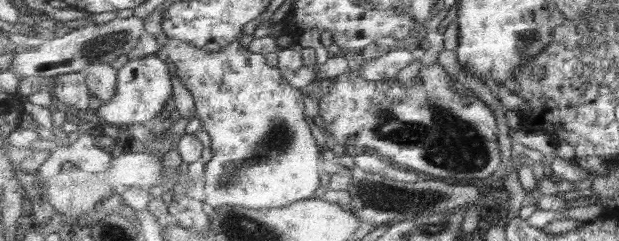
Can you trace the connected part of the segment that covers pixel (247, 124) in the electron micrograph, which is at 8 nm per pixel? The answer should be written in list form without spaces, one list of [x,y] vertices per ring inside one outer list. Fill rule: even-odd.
[[[167,38],[167,42],[163,47],[160,47],[158,53],[160,58],[167,62],[173,63],[176,69],[176,76],[181,79],[184,89],[189,91],[194,98],[196,106],[196,116],[201,121],[202,130],[205,130],[210,139],[210,148],[213,150],[215,157],[211,158],[204,166],[203,180],[205,185],[205,195],[207,195],[206,205],[209,209],[218,210],[223,207],[241,207],[249,208],[250,210],[273,210],[277,208],[286,208],[291,204],[301,202],[302,200],[315,199],[315,190],[320,187],[321,182],[321,161],[323,160],[319,146],[317,146],[317,138],[311,134],[309,122],[305,117],[305,106],[303,106],[302,90],[294,88],[287,80],[284,80],[283,72],[278,66],[273,67],[267,64],[265,55],[260,53],[250,52],[244,43],[244,40],[237,40],[226,47],[221,48],[221,51],[207,51],[203,47],[192,45],[191,43],[175,38]]]

